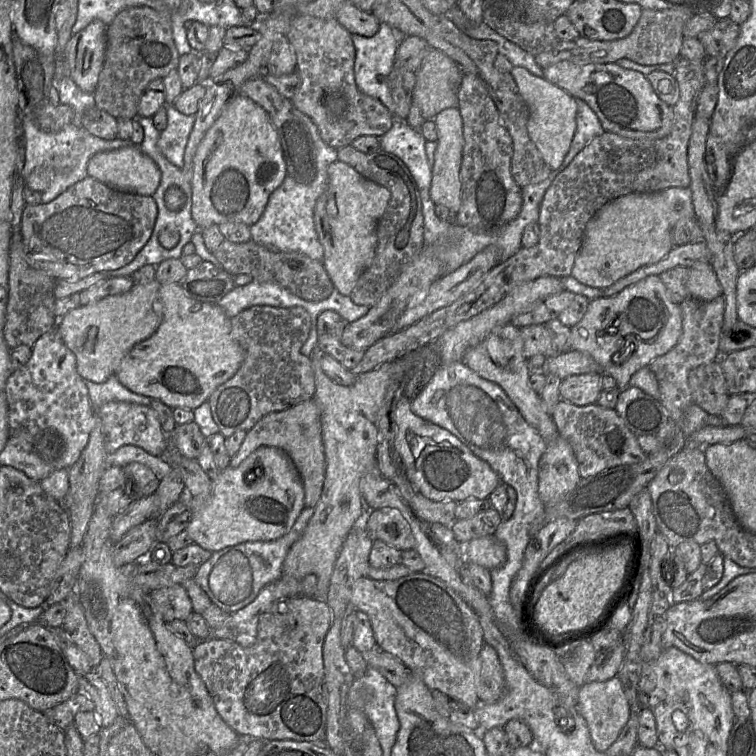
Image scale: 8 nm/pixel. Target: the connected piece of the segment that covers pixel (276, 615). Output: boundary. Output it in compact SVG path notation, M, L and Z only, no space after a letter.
M282 597L260 617L257 639L252 646L242 647L232 640L213 637L195 643L195 671L205 683L218 714L238 735L261 740L325 741L326 744L328 707L323 644L330 622L331 611L324 600Z

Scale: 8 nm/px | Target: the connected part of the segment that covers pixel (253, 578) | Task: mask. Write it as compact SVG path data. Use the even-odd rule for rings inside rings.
M304 507L292 528L271 541L247 541L212 552L211 557L198 566L194 580L206 592L212 603L230 614L251 603L260 590L282 576L284 560L305 531L314 508Z

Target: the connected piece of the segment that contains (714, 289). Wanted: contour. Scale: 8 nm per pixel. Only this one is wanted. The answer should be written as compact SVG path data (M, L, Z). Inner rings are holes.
M710 262L696 263L689 268L687 297L711 301L722 295L722 287Z

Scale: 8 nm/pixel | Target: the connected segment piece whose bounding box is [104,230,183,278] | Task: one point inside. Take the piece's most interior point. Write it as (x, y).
(153, 252)

